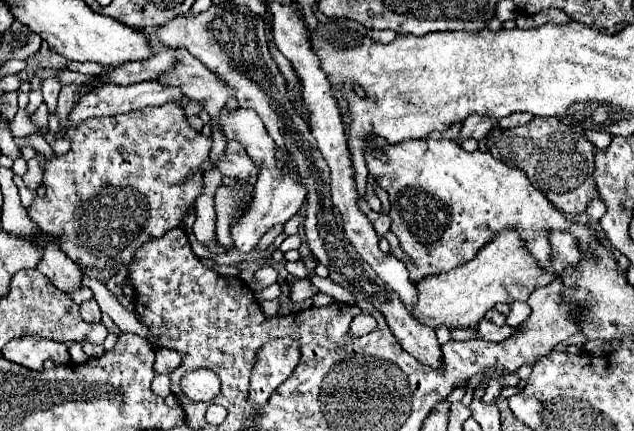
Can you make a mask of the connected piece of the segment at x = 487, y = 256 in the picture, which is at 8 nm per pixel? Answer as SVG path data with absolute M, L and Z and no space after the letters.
M516 227L502 229L490 243L486 243L472 261L440 275L424 277L416 283L418 289L418 309L414 309L414 315L420 323L436 327L446 325L448 329L460 329L460 327L472 327L476 325L488 309L492 309L496 303L510 303L510 301L526 301L528 295L536 287L544 287L552 283L558 273L568 269L570 265L578 265L582 259L582 251L578 245L578 239L568 231L556 231L552 229L550 235L550 269L540 267L540 263L530 255L526 249L520 233Z

